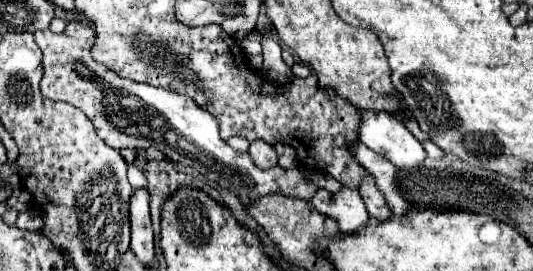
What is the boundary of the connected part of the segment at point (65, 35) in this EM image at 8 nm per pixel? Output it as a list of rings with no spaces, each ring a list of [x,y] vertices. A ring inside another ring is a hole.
[[[70,20],[62,34],[40,30],[34,34],[36,44],[44,54],[44,78],[40,90],[44,98],[70,102],[80,108],[96,128],[96,134],[114,150],[160,150],[168,160],[194,168],[210,182],[230,190],[244,204],[264,194],[284,194],[310,200],[318,186],[308,184],[298,168],[260,170],[246,154],[230,148],[218,132],[218,120],[184,94],[156,88],[150,84],[120,78],[106,66],[98,64],[90,50],[96,42],[96,32],[84,20]]]

